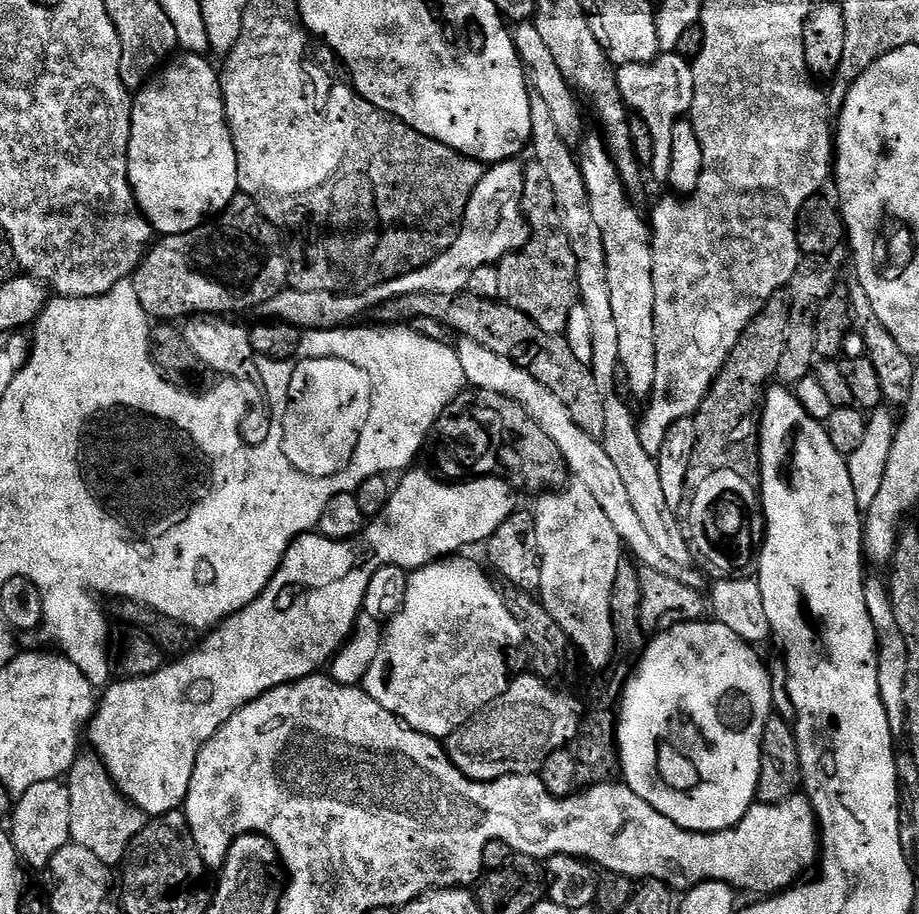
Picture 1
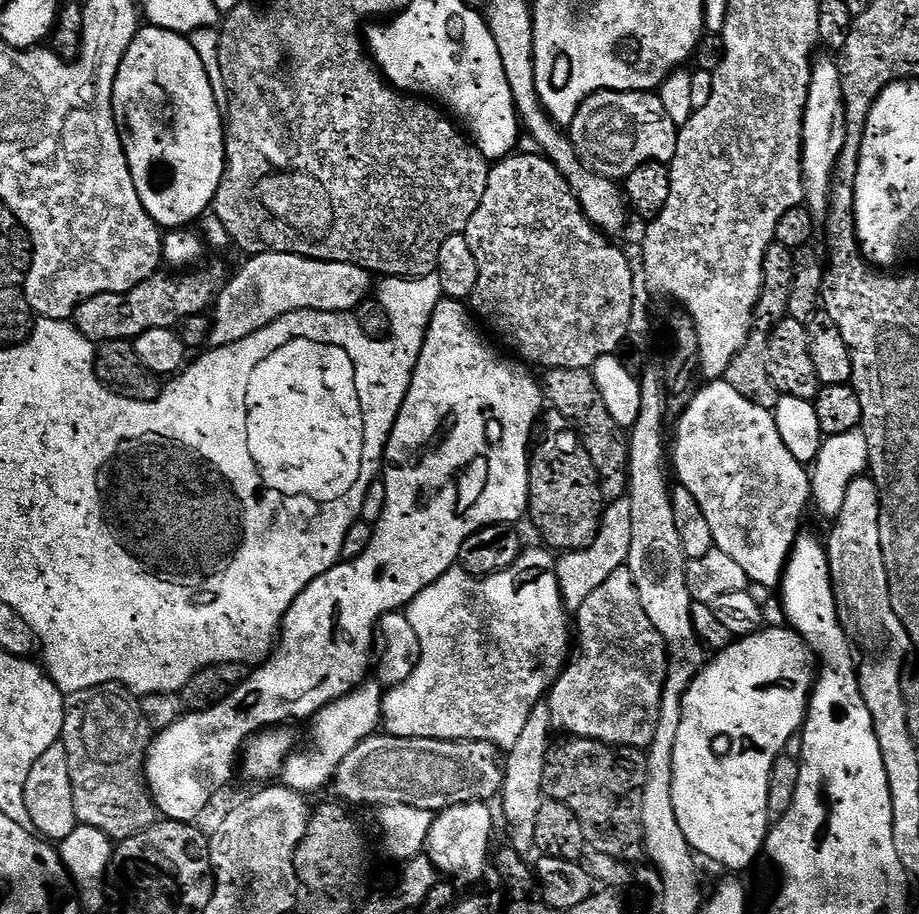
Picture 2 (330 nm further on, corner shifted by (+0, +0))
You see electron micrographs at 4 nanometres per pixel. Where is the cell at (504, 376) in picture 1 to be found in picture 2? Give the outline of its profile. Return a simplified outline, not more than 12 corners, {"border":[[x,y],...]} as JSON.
{"border":[[281,252],[220,289],[212,348],[291,312],[355,313],[374,288],[356,264]]}

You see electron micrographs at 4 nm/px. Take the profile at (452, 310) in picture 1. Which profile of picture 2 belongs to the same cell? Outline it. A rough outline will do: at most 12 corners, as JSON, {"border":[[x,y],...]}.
{"border":[[549,368],[542,392],[575,426],[605,501],[628,495],[628,445],[591,371]]}

